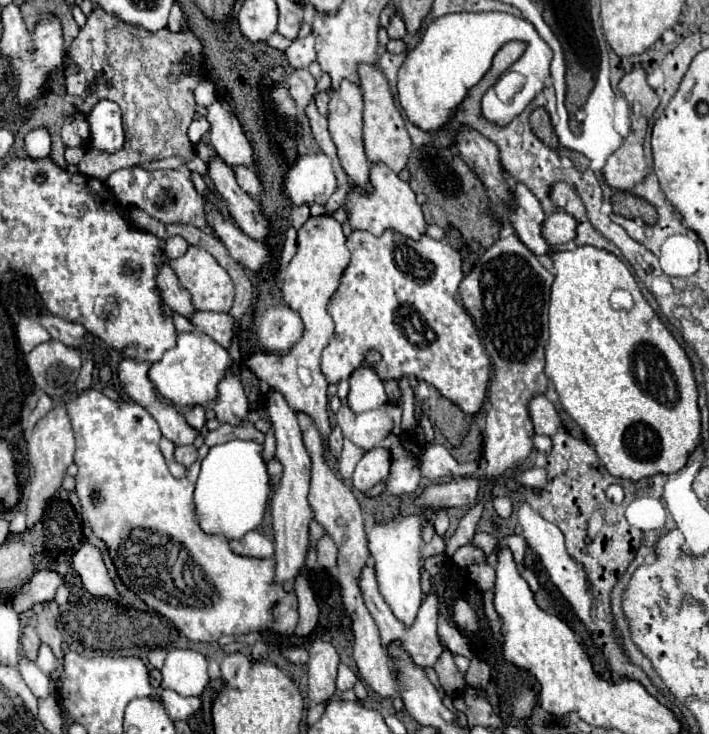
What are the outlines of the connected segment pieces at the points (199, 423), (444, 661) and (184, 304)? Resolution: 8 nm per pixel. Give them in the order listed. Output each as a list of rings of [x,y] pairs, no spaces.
[[[193,406],[193,408],[185,414],[185,418],[187,418],[187,422],[189,422],[193,428],[201,430],[201,428],[205,426],[205,408],[203,408],[203,406]]]
[[[449,650],[443,652],[443,656],[435,662],[433,668],[435,668],[437,676],[439,676],[439,682],[441,682],[443,690],[445,690],[445,694],[449,694],[449,696],[459,696],[459,694],[465,690],[465,686],[467,686],[465,676],[457,670],[457,666],[455,666]]]
[[[169,260],[163,262],[159,274],[157,274],[157,286],[159,286],[159,292],[161,292],[161,298],[165,300],[165,304],[179,312],[181,316],[187,316],[187,312],[195,312],[193,304],[191,304],[191,296],[189,292],[179,284],[179,278],[175,276],[173,268],[169,266]]]

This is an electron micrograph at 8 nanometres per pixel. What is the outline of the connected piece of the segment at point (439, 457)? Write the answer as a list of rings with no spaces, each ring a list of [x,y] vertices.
[[[427,444],[419,454],[419,462],[423,476],[429,480],[439,480],[439,476],[461,478],[479,472],[479,462],[451,462],[451,454],[447,454],[447,450],[439,444]]]

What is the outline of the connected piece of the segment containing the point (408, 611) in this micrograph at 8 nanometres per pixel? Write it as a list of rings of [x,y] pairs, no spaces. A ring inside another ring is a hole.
[[[397,514],[387,522],[377,522],[369,532],[369,552],[375,560],[379,590],[395,612],[395,616],[405,624],[413,624],[421,606],[421,530],[423,516]]]

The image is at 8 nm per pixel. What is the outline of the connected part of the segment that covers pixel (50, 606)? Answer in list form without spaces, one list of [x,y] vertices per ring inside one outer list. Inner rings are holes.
[[[55,600],[51,602],[45,602],[45,604],[37,604],[35,608],[35,614],[37,614],[37,634],[41,638],[41,642],[49,644],[51,650],[55,652],[57,658],[61,658],[61,642],[63,642],[63,636],[61,636],[61,630],[59,630],[59,606]]]

